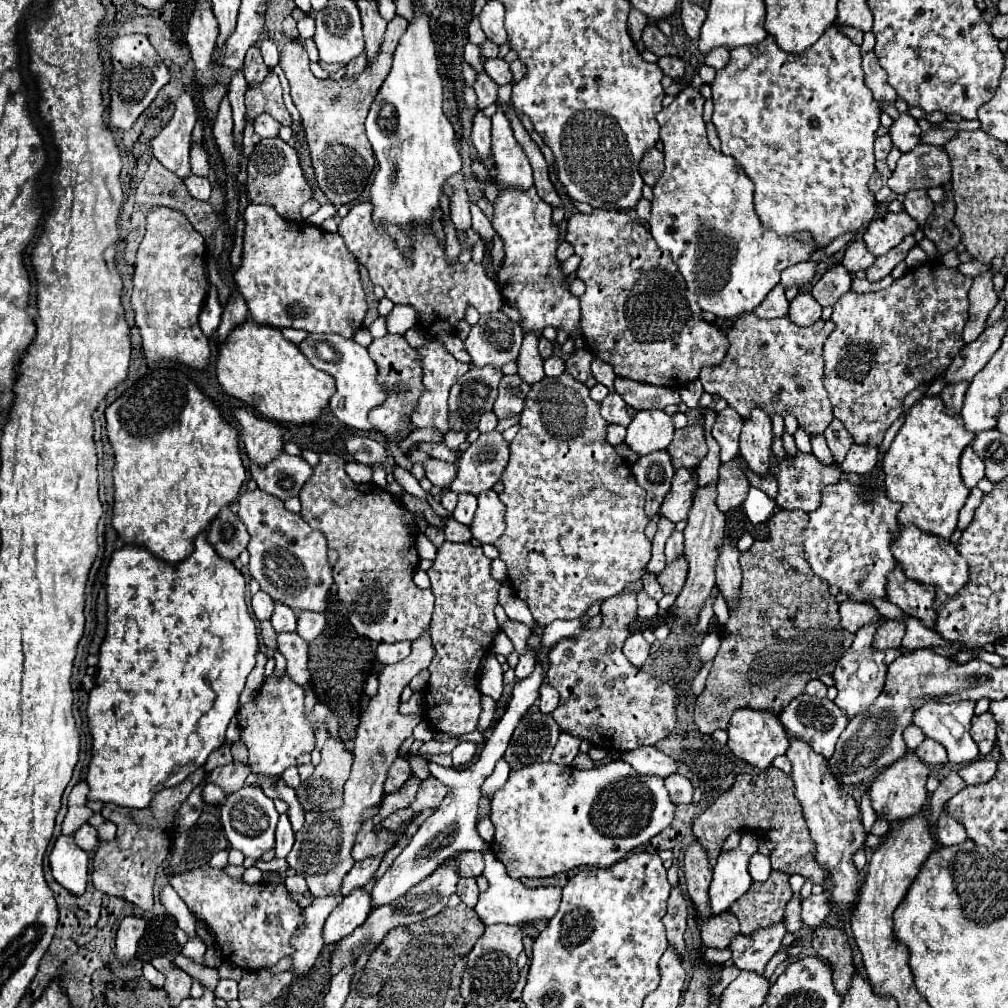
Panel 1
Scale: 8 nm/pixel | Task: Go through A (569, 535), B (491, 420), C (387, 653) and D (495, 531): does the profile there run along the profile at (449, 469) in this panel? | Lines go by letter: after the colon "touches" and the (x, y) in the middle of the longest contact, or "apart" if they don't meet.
A: apart
B: apart
C: apart
D: apart

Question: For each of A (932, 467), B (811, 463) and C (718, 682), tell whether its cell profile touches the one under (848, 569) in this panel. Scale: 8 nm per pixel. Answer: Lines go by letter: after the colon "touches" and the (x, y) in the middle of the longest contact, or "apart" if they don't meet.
A: touches (894, 501)
B: touches (821, 493)
C: touches (805, 557)

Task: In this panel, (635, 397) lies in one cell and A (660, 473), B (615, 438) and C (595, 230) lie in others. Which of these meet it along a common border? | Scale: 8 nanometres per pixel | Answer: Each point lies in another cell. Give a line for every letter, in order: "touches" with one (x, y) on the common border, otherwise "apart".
A: apart
B: apart
C: touches (647, 383)

